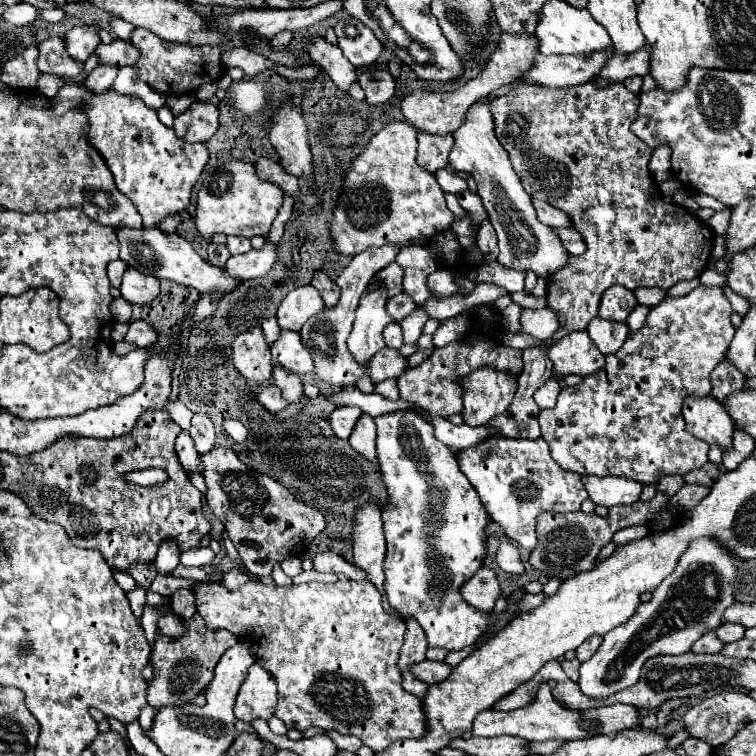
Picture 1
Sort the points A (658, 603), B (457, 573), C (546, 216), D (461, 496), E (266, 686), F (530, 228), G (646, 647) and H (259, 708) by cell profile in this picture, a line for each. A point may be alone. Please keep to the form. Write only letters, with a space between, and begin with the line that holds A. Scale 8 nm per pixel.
A G
B D
C
E H
F

